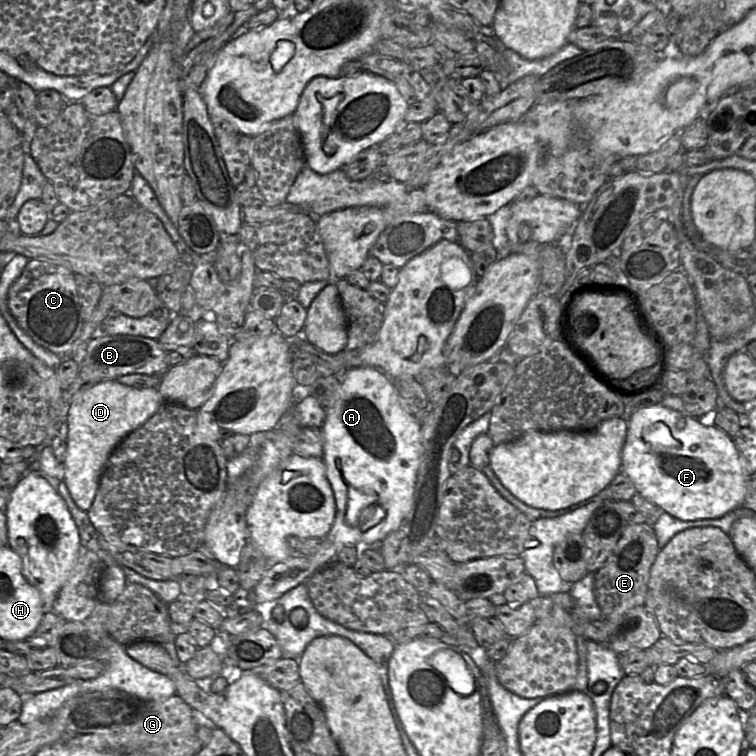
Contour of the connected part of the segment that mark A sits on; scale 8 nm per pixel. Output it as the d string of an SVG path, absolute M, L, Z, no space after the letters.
M369 366L346 370L334 401L326 408L326 417L321 429L323 461L336 504L333 525L321 547L313 555L291 556L268 568L263 578L253 588L255 605L275 600L301 583L305 583L317 571L338 561L337 555L345 545L382 543L398 528L412 508L421 463L421 427L415 416L407 411L407 404L398 395L390 376L382 370Z

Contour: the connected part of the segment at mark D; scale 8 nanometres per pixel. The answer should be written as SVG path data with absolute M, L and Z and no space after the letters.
M102 380L72 396L68 413L64 477L74 502L88 511L95 499L99 481L113 450L132 431L150 419L164 403L157 388L135 388L116 380Z

